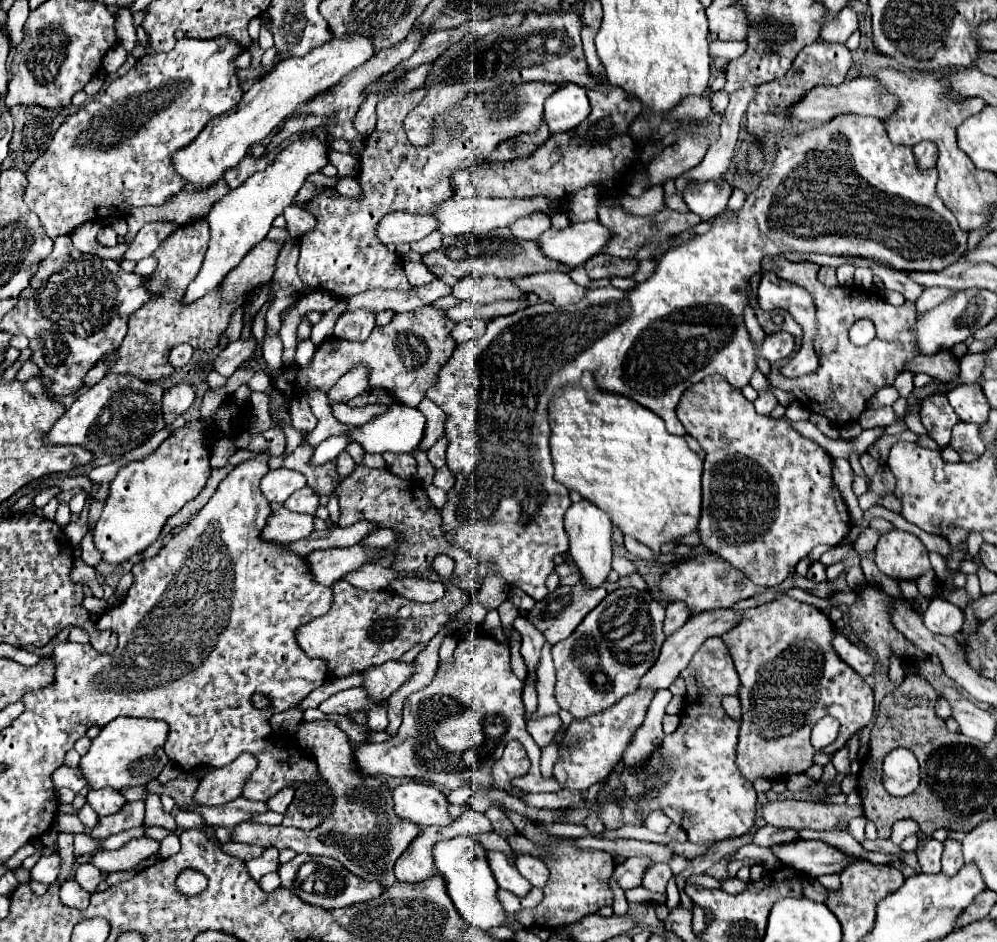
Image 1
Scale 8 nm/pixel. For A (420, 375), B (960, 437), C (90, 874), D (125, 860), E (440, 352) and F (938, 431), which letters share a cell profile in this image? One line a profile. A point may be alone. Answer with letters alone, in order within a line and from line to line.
A E
B
C
D
F

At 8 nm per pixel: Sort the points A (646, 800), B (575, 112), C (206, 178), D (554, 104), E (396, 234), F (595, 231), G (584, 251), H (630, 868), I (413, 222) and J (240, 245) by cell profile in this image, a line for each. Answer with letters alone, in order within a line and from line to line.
A
B D
C
E I
F G
H
J

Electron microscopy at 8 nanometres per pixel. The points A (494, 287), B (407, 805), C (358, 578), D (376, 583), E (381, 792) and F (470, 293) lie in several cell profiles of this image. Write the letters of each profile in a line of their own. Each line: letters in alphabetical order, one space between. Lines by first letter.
A F
B
C D
E

